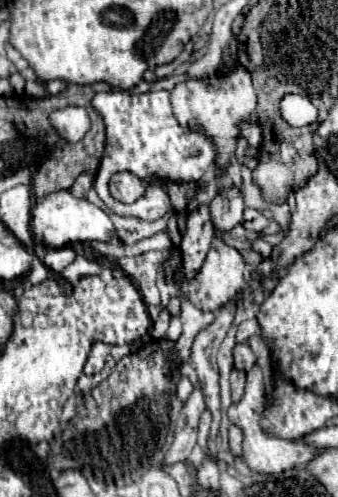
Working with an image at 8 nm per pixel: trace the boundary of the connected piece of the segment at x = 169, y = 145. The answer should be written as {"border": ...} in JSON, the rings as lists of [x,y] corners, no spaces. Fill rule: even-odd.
{"border":[[[109,91],[97,93],[91,101],[91,107],[101,113],[105,123],[105,151],[101,157],[99,171],[95,175],[95,191],[101,201],[121,217],[139,217],[153,221],[171,211],[171,201],[159,179],[177,179],[177,183],[199,181],[205,169],[211,165],[217,145],[209,135],[197,129],[185,129],[177,123],[177,117],[171,111],[169,91],[151,91],[151,93],[129,93],[129,91]],[[131,171],[139,179],[155,179],[147,185],[141,199],[131,205],[115,201],[109,193],[109,179],[113,173]]]}

